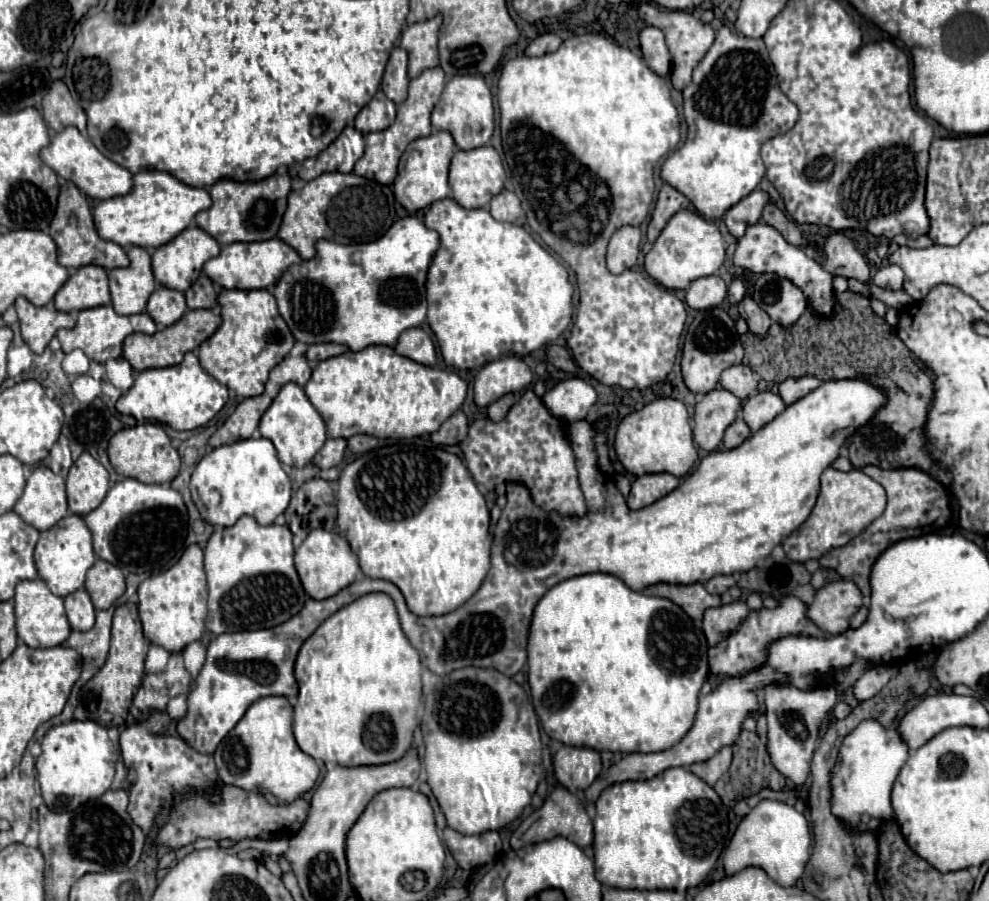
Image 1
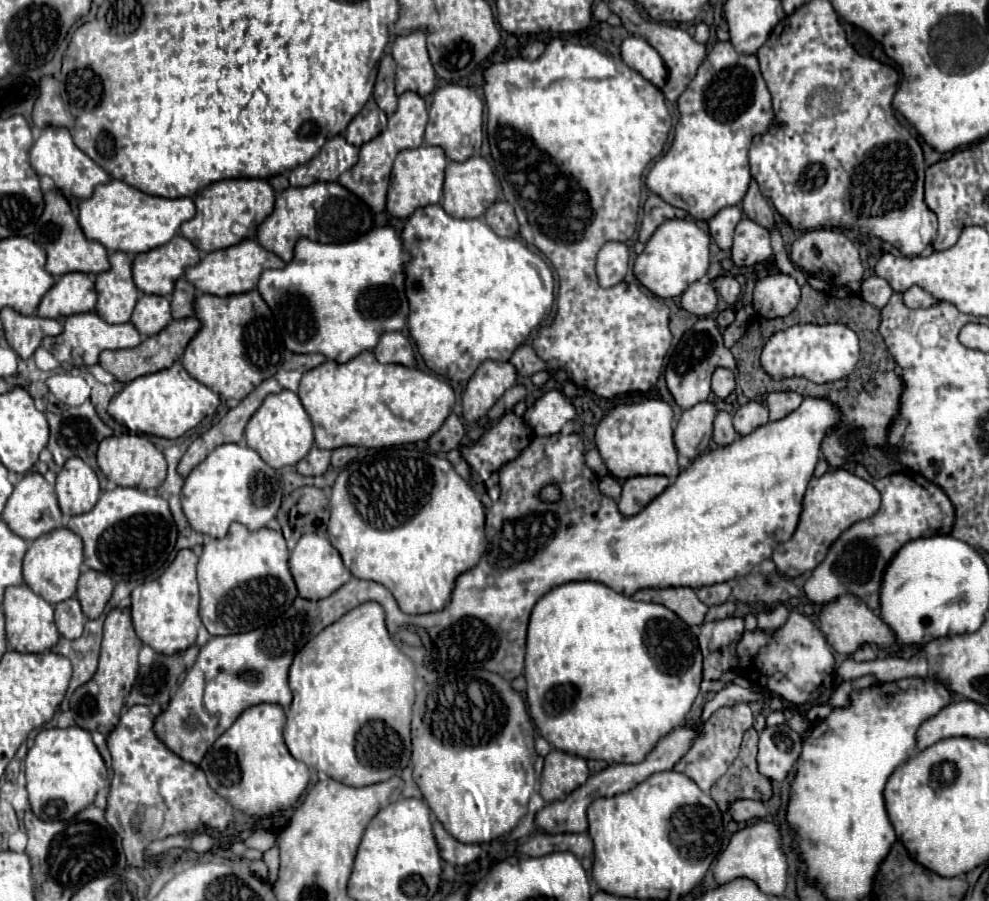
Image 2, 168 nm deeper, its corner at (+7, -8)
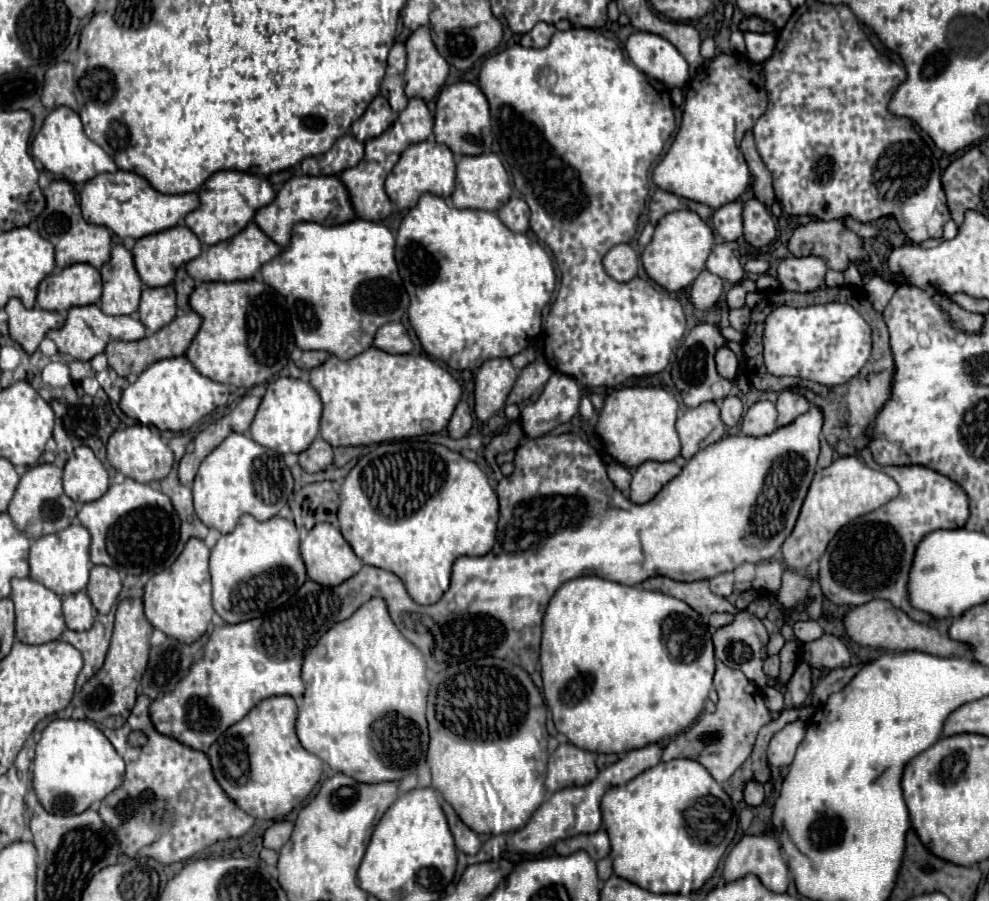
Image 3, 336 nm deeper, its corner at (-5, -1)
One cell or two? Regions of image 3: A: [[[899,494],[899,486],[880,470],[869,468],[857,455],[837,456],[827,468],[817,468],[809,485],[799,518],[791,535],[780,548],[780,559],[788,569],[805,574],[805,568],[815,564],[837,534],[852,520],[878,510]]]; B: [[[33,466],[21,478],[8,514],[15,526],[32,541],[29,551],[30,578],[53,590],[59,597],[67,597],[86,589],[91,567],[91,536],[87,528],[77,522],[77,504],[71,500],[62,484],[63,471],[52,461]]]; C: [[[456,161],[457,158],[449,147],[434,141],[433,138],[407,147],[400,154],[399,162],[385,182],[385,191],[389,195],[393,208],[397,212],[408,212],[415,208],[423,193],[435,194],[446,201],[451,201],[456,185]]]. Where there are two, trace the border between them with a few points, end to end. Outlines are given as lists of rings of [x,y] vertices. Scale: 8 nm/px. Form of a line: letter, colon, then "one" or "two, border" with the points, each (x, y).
A: one
B: two, border (76, 522), (70, 523), (61, 531), (43, 535), (32, 541)
C: one

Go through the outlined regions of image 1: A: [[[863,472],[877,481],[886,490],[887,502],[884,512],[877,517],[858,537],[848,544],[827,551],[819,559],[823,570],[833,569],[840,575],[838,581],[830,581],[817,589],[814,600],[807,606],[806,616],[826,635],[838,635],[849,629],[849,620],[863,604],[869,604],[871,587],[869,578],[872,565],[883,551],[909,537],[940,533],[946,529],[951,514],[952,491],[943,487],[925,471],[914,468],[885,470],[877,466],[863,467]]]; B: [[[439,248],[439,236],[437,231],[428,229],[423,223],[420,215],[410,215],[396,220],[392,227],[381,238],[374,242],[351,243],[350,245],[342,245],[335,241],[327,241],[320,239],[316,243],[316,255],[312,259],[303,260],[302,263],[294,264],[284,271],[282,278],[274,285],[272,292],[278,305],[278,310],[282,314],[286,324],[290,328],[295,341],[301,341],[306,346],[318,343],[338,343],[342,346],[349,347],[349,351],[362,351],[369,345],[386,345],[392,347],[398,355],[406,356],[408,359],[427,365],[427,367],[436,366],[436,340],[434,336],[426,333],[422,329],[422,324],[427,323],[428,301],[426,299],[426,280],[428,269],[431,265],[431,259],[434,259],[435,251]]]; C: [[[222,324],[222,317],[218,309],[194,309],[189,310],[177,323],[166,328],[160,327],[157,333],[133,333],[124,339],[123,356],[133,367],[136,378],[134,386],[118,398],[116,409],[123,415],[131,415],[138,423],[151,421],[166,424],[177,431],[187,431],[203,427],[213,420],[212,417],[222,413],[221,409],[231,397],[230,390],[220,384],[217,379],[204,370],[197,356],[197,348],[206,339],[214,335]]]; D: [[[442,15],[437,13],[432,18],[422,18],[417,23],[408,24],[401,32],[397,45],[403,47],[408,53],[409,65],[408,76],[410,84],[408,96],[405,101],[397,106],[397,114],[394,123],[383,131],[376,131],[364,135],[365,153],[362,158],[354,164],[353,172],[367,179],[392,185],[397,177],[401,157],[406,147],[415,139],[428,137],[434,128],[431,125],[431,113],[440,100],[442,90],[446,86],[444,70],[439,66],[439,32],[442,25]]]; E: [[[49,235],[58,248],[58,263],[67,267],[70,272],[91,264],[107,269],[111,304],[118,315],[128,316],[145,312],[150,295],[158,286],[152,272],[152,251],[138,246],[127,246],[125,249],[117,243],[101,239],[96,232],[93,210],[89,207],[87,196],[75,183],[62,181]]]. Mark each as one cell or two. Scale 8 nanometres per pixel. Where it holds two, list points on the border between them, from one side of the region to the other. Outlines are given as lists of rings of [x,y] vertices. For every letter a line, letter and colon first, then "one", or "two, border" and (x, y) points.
A: two, border (841, 578), (844, 577), (855, 584), (862, 596), (863, 602)
B: two, border (421, 328), (407, 328), (398, 337), (393, 348)
C: two, border (195, 351), (188, 351), (177, 364), (145, 368), (136, 373)
D: two, border (438, 66), (425, 68), (417, 76), (411, 78)
E: two, border (126, 249), (124, 251), (129, 263), (123, 267), (112, 268), (108, 272)

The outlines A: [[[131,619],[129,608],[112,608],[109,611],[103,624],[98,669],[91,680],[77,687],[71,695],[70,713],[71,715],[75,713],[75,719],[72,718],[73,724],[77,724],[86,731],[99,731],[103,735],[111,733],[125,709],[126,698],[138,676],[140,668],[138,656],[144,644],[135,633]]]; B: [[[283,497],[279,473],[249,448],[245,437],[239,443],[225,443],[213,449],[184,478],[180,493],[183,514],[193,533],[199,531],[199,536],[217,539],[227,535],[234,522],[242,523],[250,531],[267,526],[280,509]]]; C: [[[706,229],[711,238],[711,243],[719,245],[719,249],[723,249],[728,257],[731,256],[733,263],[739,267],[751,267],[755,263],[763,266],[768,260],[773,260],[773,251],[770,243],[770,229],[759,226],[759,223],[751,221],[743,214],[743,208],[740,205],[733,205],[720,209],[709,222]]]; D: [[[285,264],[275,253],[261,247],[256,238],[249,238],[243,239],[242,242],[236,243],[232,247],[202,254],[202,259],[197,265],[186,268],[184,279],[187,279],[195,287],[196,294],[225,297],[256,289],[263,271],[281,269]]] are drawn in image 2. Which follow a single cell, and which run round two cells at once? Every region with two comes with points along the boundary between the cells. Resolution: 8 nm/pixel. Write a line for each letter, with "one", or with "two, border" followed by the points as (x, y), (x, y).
A: one
B: one
C: two, border (743, 214), (734, 228), (731, 247), (728, 253)
D: one

